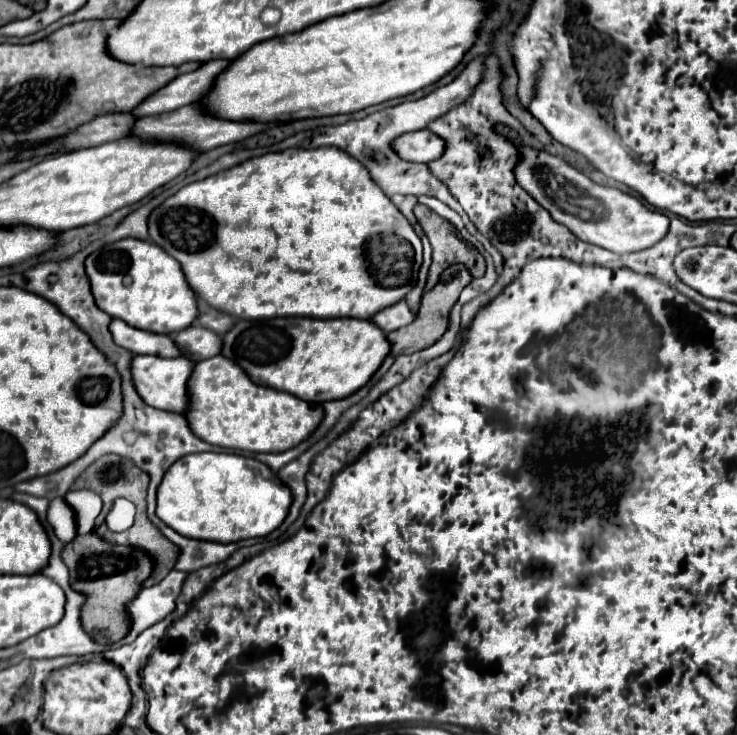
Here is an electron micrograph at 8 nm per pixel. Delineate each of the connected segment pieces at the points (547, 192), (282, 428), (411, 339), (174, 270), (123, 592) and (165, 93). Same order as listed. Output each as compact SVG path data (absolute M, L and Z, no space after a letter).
M498 124L496 132L500 132L506 140L510 140L520 150L520 160L514 168L516 182L540 206L544 206L558 224L564 224L580 240L606 248L616 254L624 254L624 252L636 252L636 250L650 248L652 244L656 244L658 240L666 236L670 220L662 212L648 210L638 198L624 194L616 188L594 184L588 176L578 172L574 166L570 166L560 156L526 146L522 138L518 136L518 132L504 124Z
M218 354L196 362L188 380L188 412L184 416L192 432L208 444L244 452L284 452L314 432L324 410L320 404L252 384L238 364Z
M454 264L452 268L446 268L440 276L440 282L422 296L422 302L420 302L420 310L418 314L414 316L412 324L396 330L396 332L390 332L386 338L390 342L390 354L392 356L400 356L400 354L412 354L412 352L418 352L418 350L424 350L428 346L434 344L436 338L442 336L442 332L446 332L448 328L448 314L450 314L450 308L456 304L460 292L464 286L468 286L468 282L472 280L470 272L460 266L460 264Z
M122 238L92 252L84 266L96 306L112 318L158 334L180 332L196 320L196 296L192 296L180 264L152 242Z
M88 534L76 536L72 542L68 542L62 550L62 560L70 570L72 588L86 596L80 612L84 632L102 646L120 642L130 628L124 606L138 594L140 584L150 576L152 558L142 548L108 544L102 538L96 538L96 534Z
M210 60L202 64L198 70L182 74L176 80L168 82L164 88L150 94L148 100L138 104L130 114L136 118L144 118L144 116L172 112L176 108L182 108L184 104L194 104L212 88L214 78L226 66L228 60Z

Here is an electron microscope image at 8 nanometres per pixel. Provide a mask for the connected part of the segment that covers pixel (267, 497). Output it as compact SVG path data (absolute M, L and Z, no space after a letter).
M200 452L176 460L156 494L156 516L186 538L238 542L276 530L292 504L288 486L262 462L240 454Z

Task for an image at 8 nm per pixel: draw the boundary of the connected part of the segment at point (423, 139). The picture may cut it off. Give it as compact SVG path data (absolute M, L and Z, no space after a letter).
M416 130L392 140L392 150L406 162L432 162L444 152L444 140L434 132Z

